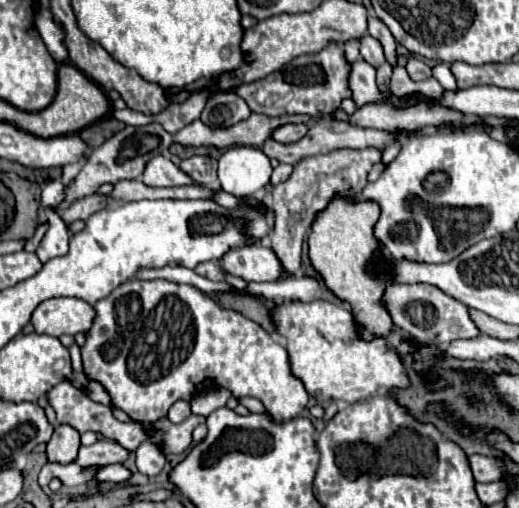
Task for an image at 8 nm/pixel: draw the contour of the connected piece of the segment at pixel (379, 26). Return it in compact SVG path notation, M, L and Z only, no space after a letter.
M368 16L368 34L382 42L384 52L386 52L386 60L394 66L396 64L396 48L394 48L396 40L390 34L390 30L386 28L386 24L382 20L378 20L376 16Z

